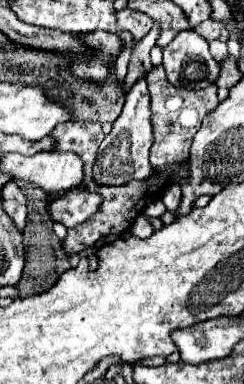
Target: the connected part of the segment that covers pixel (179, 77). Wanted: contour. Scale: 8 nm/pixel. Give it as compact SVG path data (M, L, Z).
M193 29L177 33L163 49L163 67L169 83L179 89L205 89L219 77L219 63Z

